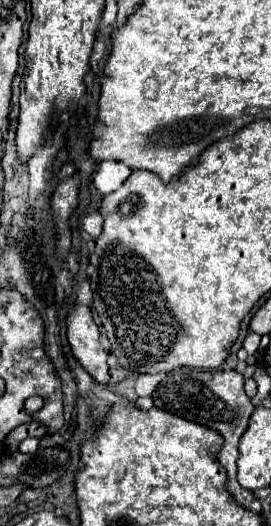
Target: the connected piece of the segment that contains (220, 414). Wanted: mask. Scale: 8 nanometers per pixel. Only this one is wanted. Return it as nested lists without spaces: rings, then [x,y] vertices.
[[[182,367],[164,377],[164,381],[152,393],[152,399],[158,409],[164,409],[172,415],[178,415],[178,417],[194,421],[194,423],[202,423],[210,429],[216,429],[224,437],[224,445],[216,457],[228,475],[226,491],[232,495],[232,499],[238,505],[250,509],[254,495],[250,491],[242,489],[236,481],[238,441],[240,441],[240,435],[246,431],[250,415],[254,411],[250,397],[244,393],[244,377],[238,371],[196,371],[196,369]]]

